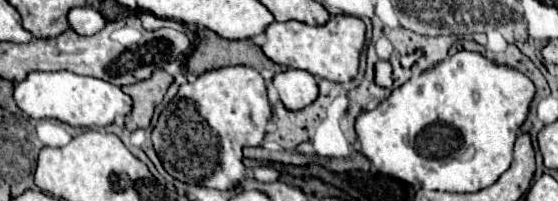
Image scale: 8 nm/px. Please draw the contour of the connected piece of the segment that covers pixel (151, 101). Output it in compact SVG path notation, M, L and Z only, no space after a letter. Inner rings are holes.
M155 70L153 78L123 88L123 92L133 98L133 112L125 118L127 130L149 128L153 110L163 100L171 82L173 82L171 74L167 74L165 70Z

